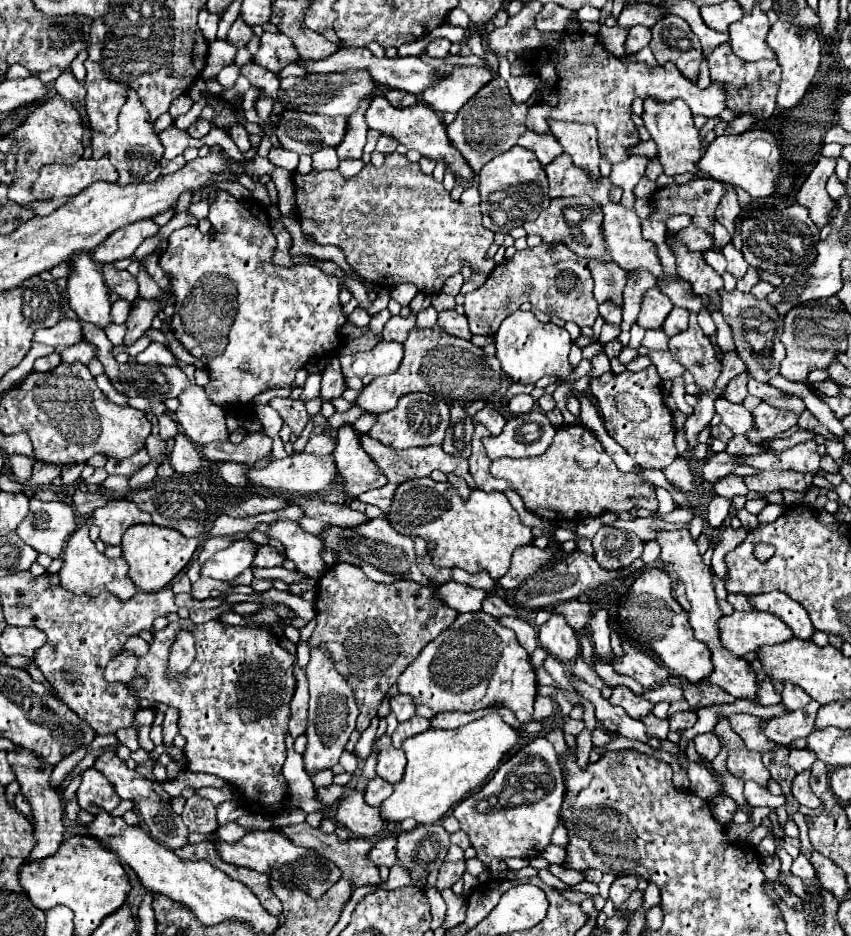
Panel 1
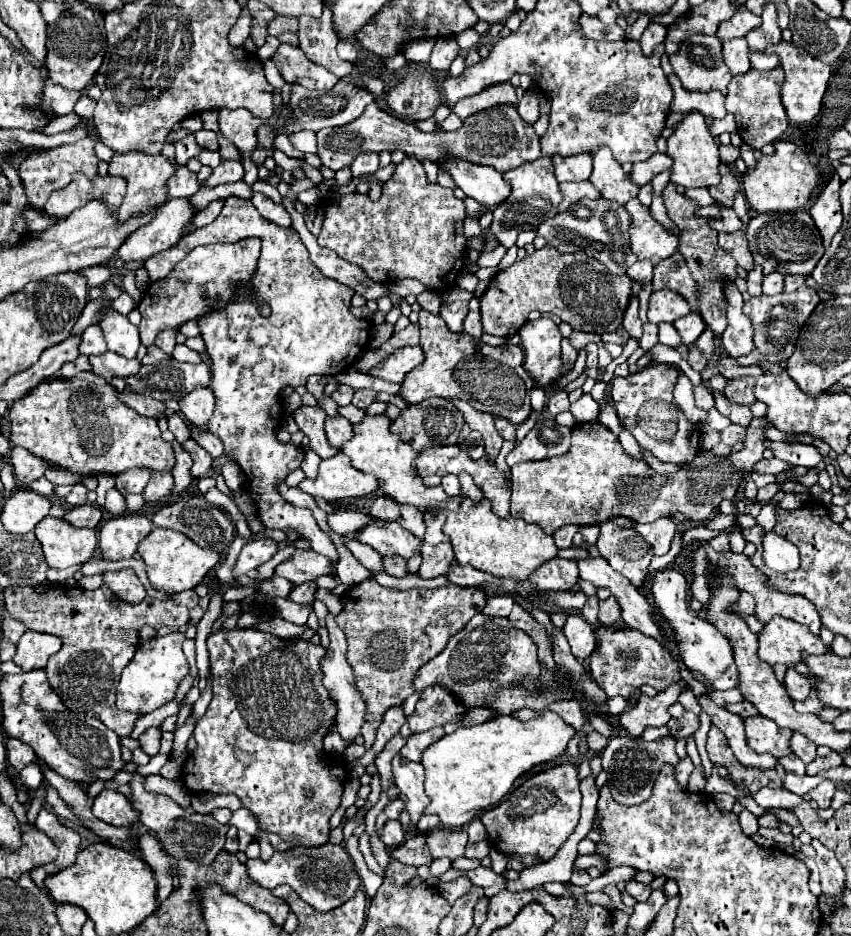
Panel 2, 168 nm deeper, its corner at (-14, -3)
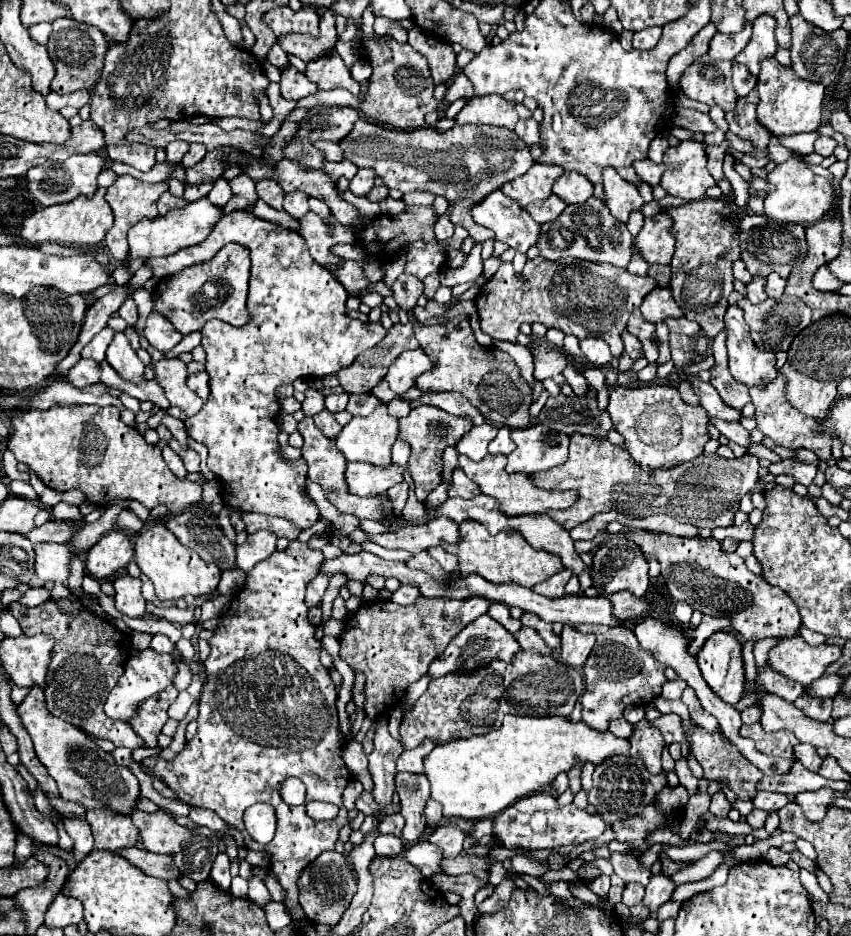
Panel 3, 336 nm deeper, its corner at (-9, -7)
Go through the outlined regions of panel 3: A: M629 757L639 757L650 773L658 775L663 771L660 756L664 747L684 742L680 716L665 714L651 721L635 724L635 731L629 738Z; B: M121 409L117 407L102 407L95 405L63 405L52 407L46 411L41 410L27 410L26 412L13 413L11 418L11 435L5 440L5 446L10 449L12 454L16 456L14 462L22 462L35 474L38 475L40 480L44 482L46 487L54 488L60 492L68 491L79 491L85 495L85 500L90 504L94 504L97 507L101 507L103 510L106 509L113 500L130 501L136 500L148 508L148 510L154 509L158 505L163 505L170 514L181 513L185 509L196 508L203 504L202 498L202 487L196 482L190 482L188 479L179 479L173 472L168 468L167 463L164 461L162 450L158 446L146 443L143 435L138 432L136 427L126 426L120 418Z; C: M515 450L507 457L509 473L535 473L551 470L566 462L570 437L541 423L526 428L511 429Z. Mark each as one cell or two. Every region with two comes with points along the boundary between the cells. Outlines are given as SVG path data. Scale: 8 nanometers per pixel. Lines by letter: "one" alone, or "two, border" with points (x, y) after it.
A: two, border (650, 721), (659, 731), (667, 745)
B: one
C: one

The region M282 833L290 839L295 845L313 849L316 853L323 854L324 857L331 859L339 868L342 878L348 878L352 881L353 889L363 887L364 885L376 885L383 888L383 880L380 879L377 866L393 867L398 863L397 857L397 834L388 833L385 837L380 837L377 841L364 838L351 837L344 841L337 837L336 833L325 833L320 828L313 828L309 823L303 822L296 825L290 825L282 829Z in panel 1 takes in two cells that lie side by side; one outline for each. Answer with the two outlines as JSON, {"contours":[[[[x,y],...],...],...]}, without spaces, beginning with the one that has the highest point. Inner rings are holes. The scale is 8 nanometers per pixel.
{"contours":[[[[307,822],[285,827],[282,829],[282,833],[295,845],[313,849],[316,853],[323,854],[324,857],[331,859],[341,871],[342,878],[348,878],[352,881],[354,890],[364,885],[376,885],[383,888],[383,880],[380,879],[378,867],[368,859],[374,841],[356,837],[351,837],[348,841],[344,841],[339,839],[335,832],[325,833],[325,831],[322,831],[320,828],[313,828]]],[[[388,833],[387,836],[380,837],[379,840],[374,841],[368,859],[370,859],[375,866],[393,867],[393,865],[398,863],[397,842],[397,834],[394,833]]]]}

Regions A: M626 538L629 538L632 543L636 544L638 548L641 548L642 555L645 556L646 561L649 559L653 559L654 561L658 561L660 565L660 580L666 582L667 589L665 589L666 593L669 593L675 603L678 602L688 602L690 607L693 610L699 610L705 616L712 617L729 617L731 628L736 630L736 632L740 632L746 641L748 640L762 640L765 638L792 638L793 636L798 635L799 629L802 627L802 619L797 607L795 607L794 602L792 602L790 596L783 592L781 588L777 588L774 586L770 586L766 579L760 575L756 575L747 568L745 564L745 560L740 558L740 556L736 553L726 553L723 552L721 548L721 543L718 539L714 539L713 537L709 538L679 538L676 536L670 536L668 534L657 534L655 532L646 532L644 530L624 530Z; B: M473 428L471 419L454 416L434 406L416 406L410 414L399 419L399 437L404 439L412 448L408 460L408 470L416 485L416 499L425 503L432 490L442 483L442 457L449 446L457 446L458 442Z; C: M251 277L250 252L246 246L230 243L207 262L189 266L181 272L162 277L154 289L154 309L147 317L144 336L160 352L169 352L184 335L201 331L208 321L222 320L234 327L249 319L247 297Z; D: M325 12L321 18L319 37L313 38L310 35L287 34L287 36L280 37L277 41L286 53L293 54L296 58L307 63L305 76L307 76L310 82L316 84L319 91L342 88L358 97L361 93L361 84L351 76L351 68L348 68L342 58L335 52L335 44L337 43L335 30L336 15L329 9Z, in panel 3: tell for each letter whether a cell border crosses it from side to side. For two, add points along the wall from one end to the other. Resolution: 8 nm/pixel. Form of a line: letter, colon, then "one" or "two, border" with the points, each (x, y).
A: one
B: one
C: two, border (154, 310), (162, 314), (183, 335)
D: two, border (334, 51), (320, 56), (307, 63)

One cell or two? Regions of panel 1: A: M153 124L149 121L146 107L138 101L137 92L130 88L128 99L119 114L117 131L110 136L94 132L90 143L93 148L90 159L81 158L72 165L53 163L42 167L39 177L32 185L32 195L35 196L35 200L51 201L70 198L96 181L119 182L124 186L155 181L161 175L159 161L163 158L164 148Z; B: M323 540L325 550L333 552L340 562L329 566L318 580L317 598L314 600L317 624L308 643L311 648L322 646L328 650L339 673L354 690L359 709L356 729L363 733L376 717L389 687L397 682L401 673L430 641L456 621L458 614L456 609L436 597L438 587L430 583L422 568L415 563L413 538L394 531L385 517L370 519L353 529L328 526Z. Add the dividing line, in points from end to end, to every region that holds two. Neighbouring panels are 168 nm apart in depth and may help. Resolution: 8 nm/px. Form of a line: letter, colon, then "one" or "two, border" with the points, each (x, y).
A: two, border (92, 158), (106, 157), (116, 171), (118, 181)
B: two, border (340, 562), (356, 564), (376, 582), (388, 583), (411, 579), (421, 584), (430, 583)

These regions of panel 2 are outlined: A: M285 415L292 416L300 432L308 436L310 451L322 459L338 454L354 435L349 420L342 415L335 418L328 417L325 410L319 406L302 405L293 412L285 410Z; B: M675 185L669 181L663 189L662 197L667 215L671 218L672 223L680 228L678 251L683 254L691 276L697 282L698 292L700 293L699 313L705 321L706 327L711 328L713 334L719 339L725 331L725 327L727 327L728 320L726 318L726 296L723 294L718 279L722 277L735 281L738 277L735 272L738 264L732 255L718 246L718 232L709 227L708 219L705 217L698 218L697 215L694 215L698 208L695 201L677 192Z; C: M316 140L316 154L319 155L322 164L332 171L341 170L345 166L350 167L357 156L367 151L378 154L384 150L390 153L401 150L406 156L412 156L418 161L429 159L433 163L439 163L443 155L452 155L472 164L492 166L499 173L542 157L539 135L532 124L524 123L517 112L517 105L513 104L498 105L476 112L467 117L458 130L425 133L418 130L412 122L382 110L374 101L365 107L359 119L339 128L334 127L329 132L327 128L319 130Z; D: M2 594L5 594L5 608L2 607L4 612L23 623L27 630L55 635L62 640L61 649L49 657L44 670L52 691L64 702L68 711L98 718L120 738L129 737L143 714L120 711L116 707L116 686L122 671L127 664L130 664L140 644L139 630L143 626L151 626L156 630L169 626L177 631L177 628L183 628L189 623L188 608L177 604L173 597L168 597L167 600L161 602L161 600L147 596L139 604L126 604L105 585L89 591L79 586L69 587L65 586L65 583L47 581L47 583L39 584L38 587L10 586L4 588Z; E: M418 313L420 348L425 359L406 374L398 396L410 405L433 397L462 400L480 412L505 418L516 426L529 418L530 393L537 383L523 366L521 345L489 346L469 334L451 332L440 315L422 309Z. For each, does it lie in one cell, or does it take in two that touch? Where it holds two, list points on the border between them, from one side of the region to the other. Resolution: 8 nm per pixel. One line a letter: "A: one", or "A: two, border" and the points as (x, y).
A: two, border (327, 416), (323, 422), (326, 440), (331, 446), (339, 450)
B: one
C: one
D: one
E: one

